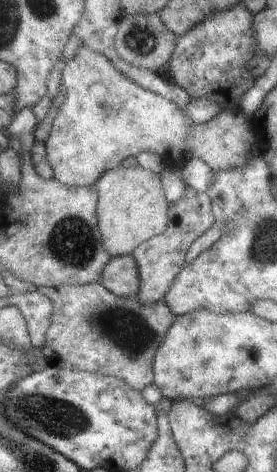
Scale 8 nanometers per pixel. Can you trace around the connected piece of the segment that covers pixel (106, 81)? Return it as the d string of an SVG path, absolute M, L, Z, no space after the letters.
M83 44L79 45L74 57L63 64L61 85L65 99L54 117L49 137L44 144L55 179L61 179L61 183L65 185L93 185L101 177L101 173L105 173L107 169L115 169L115 165L119 165L119 159L131 153L143 153L143 149L147 149L147 153L159 154L163 163L167 159L167 153L175 153L177 157L181 153L181 157L188 155L202 159L214 171L238 168L246 162L250 156L248 149L256 141L252 121L243 111L238 114L223 112L205 123L194 124L171 101L127 81L127 77L113 67L109 58Z

